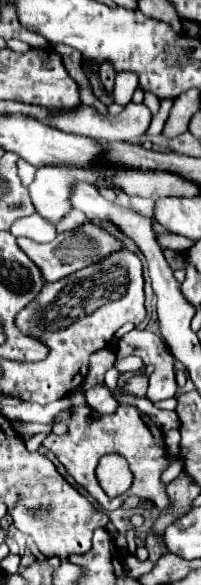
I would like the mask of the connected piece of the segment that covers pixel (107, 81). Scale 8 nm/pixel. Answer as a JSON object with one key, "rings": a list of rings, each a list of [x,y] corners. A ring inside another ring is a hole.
{"rings":[[[105,60],[101,64],[101,82],[103,82],[105,90],[111,94],[113,92],[113,82],[115,82],[115,68],[111,66],[109,60]]]}

